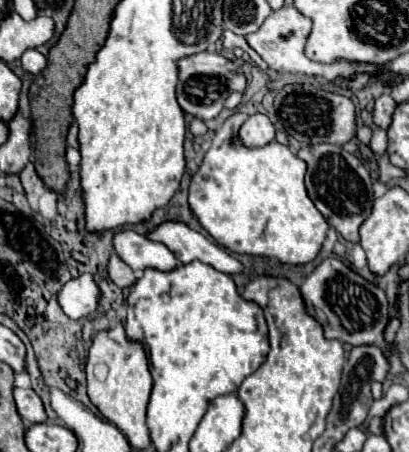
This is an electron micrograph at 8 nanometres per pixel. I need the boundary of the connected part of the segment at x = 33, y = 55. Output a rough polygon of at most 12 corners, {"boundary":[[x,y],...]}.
{"boundary":[[27,50],[21,64],[27,72],[39,74],[47,58],[39,50]]}

